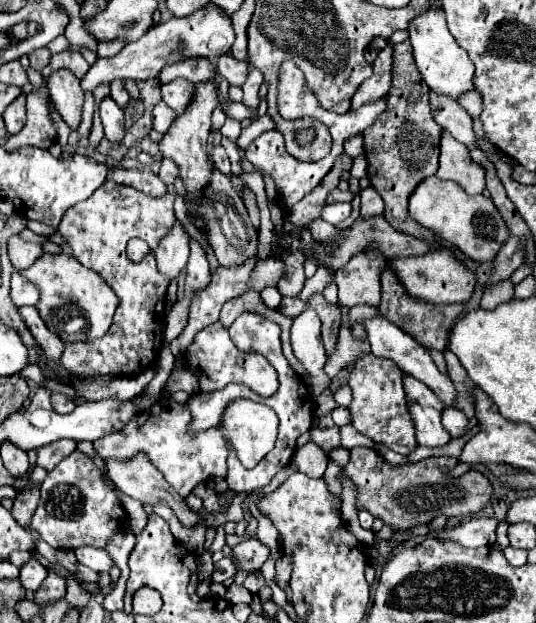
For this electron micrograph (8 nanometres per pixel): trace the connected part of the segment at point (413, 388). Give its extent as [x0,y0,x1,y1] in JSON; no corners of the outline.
[402,373,450,447]

